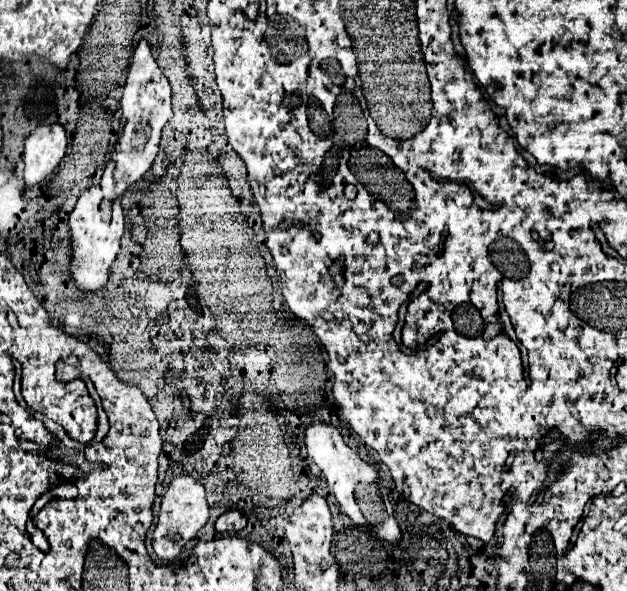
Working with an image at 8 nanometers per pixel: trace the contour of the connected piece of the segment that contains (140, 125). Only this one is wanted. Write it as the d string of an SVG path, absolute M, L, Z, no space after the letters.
M141 40L133 52L129 74L127 74L127 84L123 90L121 98L121 108L123 108L123 118L127 118L123 132L117 138L115 150L111 154L111 160L103 172L101 178L101 188L107 200L119 198L125 194L125 190L137 182L143 172L147 172L159 152L159 138L165 122L173 116L171 112L171 88L163 72L159 70L157 62L151 56L151 46L147 40Z

